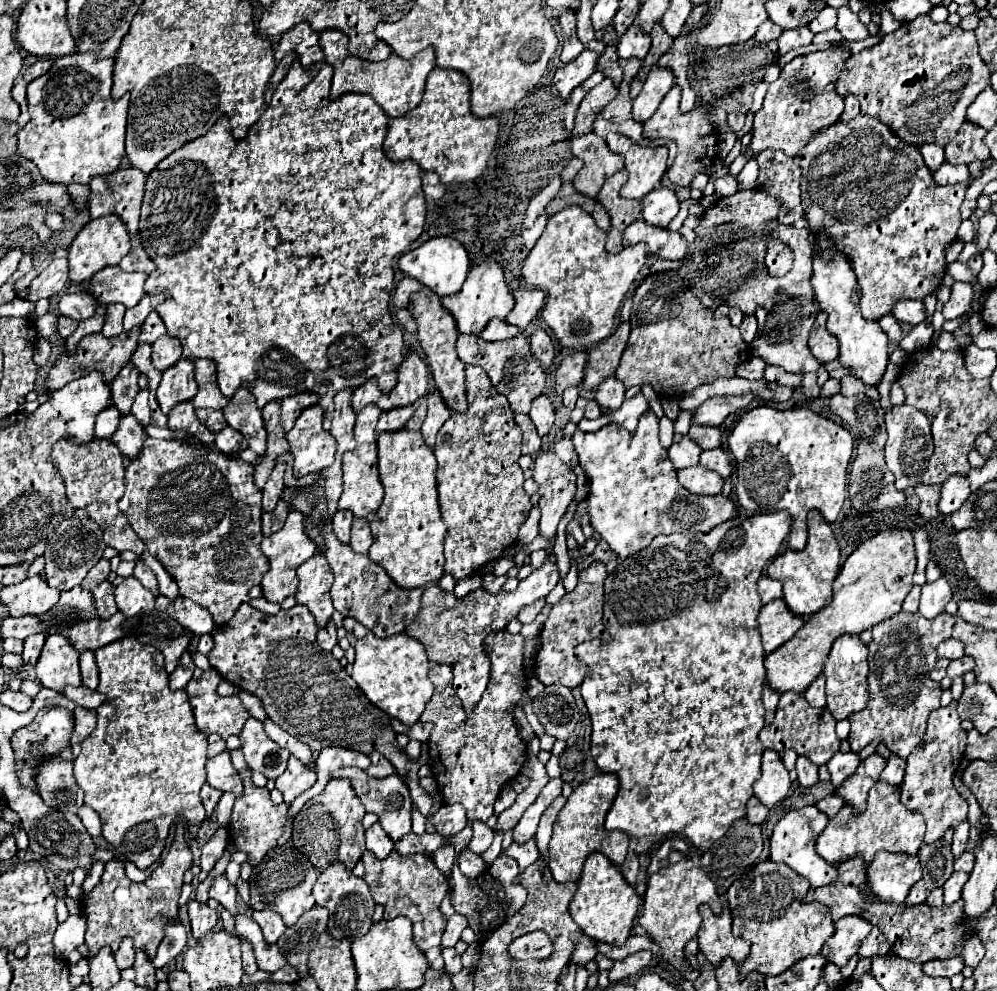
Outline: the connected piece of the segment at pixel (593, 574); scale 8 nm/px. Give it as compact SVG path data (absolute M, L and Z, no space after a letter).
M593 561L585 571L579 573L579 583L573 591L565 593L565 597L553 605L543 631L541 631L541 647L535 655L535 677L543 685L565 685L575 689L581 685L583 677L587 675L587 665L579 661L573 653L575 645L601 637L603 633L603 581L607 577L605 563Z

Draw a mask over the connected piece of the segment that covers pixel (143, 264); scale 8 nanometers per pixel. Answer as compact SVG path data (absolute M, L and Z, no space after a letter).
M135 237L131 243L133 243L131 251L121 259L119 267L121 267L123 271L141 271L141 273L151 273L151 271L155 269L155 263L153 263L153 261L147 257L147 253L143 251L143 247L141 247L141 239Z

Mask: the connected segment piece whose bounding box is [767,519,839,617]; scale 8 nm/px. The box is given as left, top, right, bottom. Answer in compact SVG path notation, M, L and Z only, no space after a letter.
M809 519L809 537L803 551L787 549L781 555L777 555L771 565L767 567L767 575L783 583L783 599L787 607L795 615L813 615L817 609L829 605L831 601L831 585L833 579L839 573L839 547L835 541L835 535L831 531L831 525L827 521Z

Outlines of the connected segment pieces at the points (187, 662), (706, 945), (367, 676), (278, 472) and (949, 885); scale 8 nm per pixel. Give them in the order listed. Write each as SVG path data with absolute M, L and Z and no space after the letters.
M183 653L183 657L179 661L179 667L169 675L169 689L173 689L173 691L183 689L191 681L193 669L195 669L195 665L193 665L191 655L189 653Z
M723 901L723 911L719 915L707 909L701 909L701 917L703 917L703 923L697 933L699 949L715 967L725 957L731 957L735 963L741 963L749 955L749 949L751 949L749 941L735 937L731 933L731 913L725 901Z
M369 631L363 639L357 639L355 651L357 657L353 663L351 677L357 681L367 699L387 715L397 717L401 723L413 725L423 713L425 703L433 693L433 683L427 677L429 659L425 655L423 645L405 633L397 633L391 637L375 637Z
M277 463L271 471L271 477L263 489L263 509L269 511L269 509L275 509L277 505L277 499L281 497L285 485L283 485L283 473L285 473L285 463Z
M953 873L945 885L943 885L943 891L945 891L945 905L951 905L955 903L959 897L961 897L961 887L967 883L967 873Z

